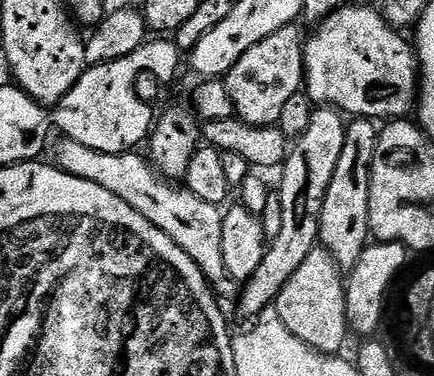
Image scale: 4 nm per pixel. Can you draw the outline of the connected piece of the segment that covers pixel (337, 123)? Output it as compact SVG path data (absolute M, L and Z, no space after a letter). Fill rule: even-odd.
M318 106L310 113L308 126L302 135L293 141L288 155L281 165L282 185L276 188L280 200L281 231L276 239L269 241L264 262L260 262L250 280L241 285L242 297L238 308L249 318L256 318L277 300L280 290L300 270L304 258L319 247L320 210L324 206L324 194L328 194L328 182L340 162L340 150L344 150L347 121L343 113L329 106Z

